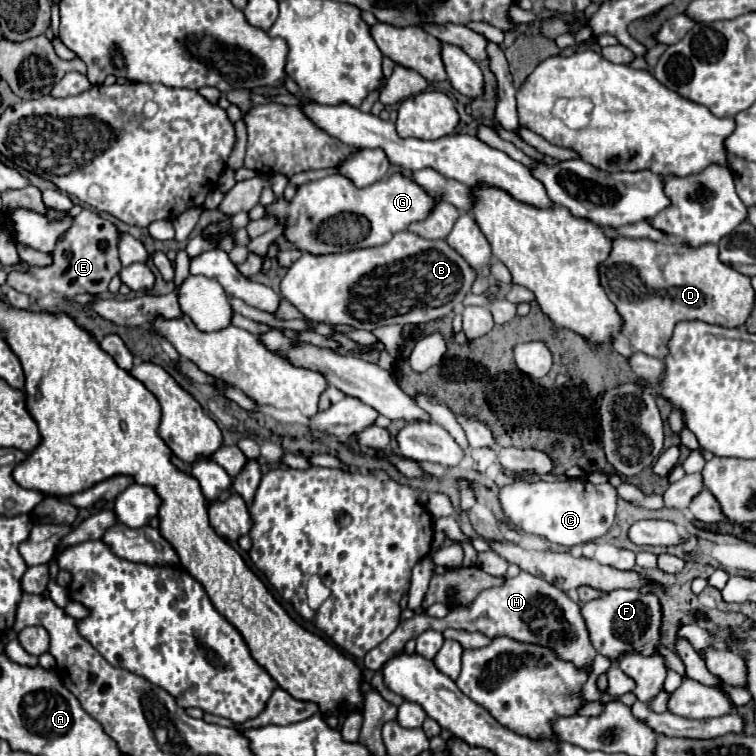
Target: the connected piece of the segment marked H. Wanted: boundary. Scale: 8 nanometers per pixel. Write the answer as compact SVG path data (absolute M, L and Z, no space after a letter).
M520 571L516 577L506 579L500 587L490 587L478 593L478 597L468 605L452 601L448 607L448 615L444 619L412 621L412 627L416 633L422 633L426 629L444 631L452 627L452 629L464 629L468 633L478 631L488 635L490 639L496 635L506 635L524 643L538 643L544 647L552 647L562 659L572 661L578 667L590 665L598 655L592 643L588 641L588 631L580 615L578 603L568 595L564 595L558 587L554 587L546 579L526 571Z

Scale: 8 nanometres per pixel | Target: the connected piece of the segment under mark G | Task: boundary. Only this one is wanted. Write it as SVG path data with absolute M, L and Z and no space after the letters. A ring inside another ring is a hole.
M392 173L388 179L362 189L354 187L354 183L344 175L330 175L308 185L300 185L292 203L286 203L280 197L266 207L266 213L288 221L286 237L300 251L326 255L388 243L394 233L408 229L408 225L418 219L426 219L426 215L434 211L434 203L440 203L440 199L426 195L414 179L402 173Z

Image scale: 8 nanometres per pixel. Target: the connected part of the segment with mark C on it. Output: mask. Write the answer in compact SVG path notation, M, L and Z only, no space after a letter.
M576 479L538 483L518 481L514 485L500 489L500 503L504 509L504 517L510 525L526 533L542 535L552 543L560 543L566 547L588 543L602 537L614 521L616 499L618 495L614 485L594 485L590 481L582 483Z

